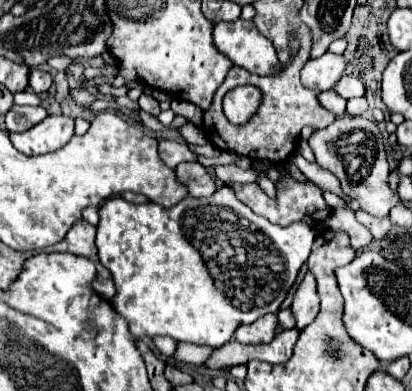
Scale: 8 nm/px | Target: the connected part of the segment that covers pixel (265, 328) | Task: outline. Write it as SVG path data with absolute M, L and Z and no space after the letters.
M269 313L259 317L255 323L241 325L235 331L235 339L239 343L249 343L249 345L259 345L259 343L271 343L277 333L277 315Z

